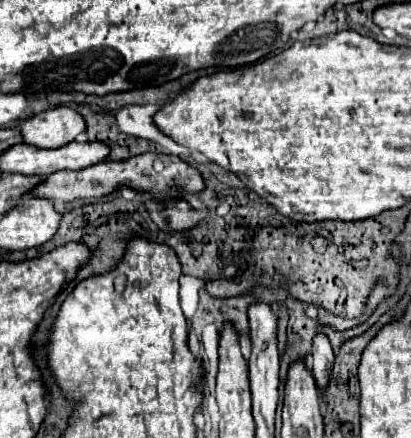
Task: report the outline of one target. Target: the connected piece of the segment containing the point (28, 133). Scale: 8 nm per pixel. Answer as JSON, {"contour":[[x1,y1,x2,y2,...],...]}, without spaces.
{"contour":[[68,106,50,108,46,112,34,114,20,124,20,134,24,142,36,148,60,148,72,142,84,130,84,118]]}

